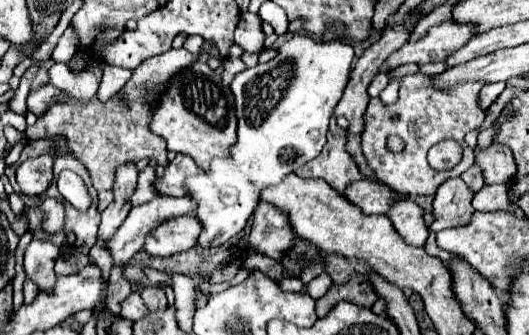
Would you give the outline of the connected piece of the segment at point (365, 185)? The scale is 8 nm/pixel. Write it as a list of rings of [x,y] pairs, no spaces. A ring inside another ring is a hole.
[[[368,178],[358,180],[348,185],[344,196],[362,208],[363,214],[385,214],[388,208],[396,202],[396,198],[404,198],[400,192],[382,182],[372,181]]]

